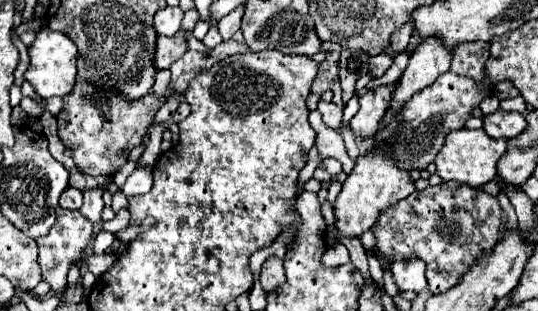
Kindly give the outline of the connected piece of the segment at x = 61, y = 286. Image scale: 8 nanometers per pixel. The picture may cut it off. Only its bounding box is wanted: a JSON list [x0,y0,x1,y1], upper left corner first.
[37,208,93,292]

